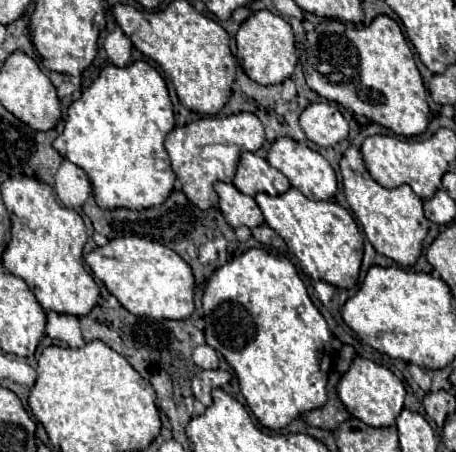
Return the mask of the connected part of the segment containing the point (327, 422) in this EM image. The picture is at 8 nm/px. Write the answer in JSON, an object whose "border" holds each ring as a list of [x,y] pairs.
{"border":[[[334,372],[330,376],[330,382],[326,386],[328,390],[328,402],[318,408],[318,410],[312,410],[306,414],[306,422],[310,426],[316,426],[316,428],[326,428],[326,430],[336,430],[344,420],[350,418],[348,410],[344,408],[344,404],[340,402],[340,398],[336,396],[336,382],[338,382],[338,374]]]}

